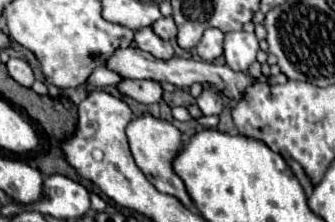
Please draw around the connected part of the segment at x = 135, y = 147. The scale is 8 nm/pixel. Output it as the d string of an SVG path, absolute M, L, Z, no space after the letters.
M142 114L142 116L136 116L130 120L128 128L126 128L126 136L128 136L128 144L130 144L130 152L136 160L136 166L146 174L146 178L164 194L172 194L176 196L184 206L190 206L192 200L186 192L186 186L184 182L174 174L172 170L172 158L174 154L180 150L182 146L182 140L180 140L180 132L176 126L172 126L170 122L166 120L160 120L160 118L154 118L150 114Z

